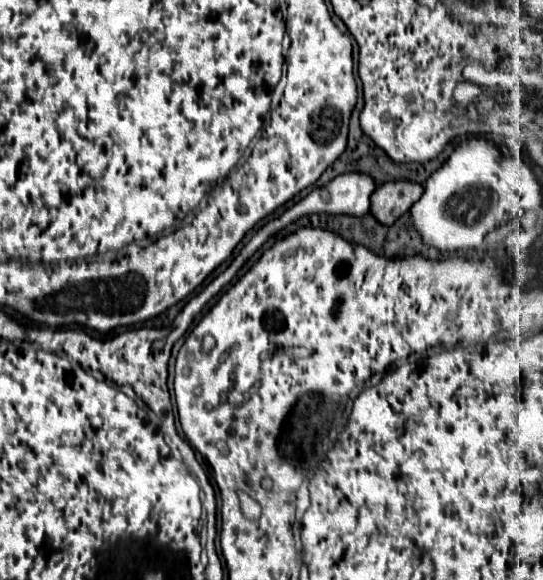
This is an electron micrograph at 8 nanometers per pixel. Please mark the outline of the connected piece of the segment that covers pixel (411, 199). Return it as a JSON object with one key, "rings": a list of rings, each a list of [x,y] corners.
{"rings":[[[391,181],[379,185],[371,195],[371,213],[383,225],[395,223],[423,195],[423,185],[413,181]]]}

